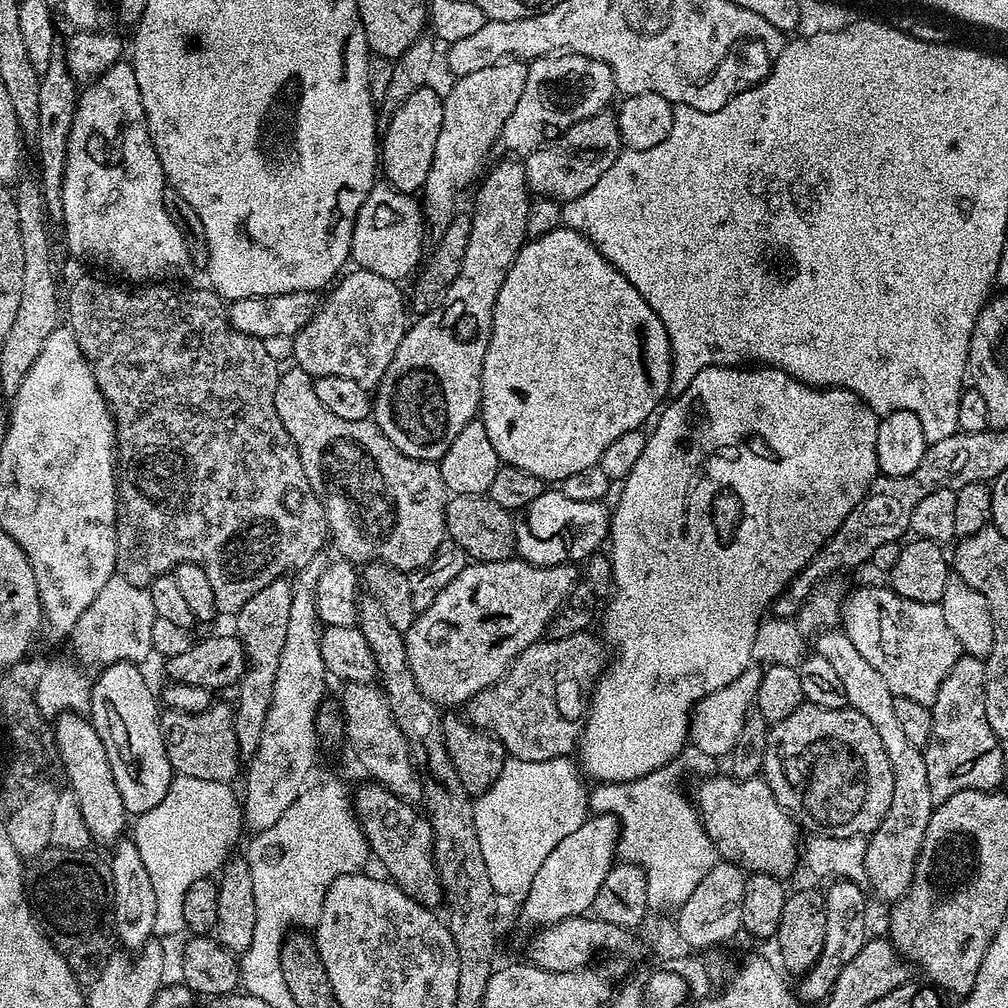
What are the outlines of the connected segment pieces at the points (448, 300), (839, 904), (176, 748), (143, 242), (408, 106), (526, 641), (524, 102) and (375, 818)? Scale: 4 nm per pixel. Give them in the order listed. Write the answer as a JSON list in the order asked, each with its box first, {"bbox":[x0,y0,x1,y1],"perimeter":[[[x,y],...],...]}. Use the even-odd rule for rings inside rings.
[{"bbox":[371,158,530,462],"perimeter":[[[516,158],[504,159],[508,160],[498,161],[496,168],[490,169],[488,173],[486,173],[487,171],[483,173],[483,176],[485,175],[484,181],[482,181],[483,176],[479,181],[479,184],[481,184],[480,189],[476,192],[476,201],[473,202],[472,208],[470,207],[470,215],[472,217],[470,242],[466,242],[466,258],[462,258],[462,266],[458,270],[458,276],[454,278],[452,285],[440,297],[440,302],[436,307],[423,313],[419,318],[416,318],[416,321],[413,319],[407,325],[407,332],[393,356],[393,361],[387,367],[380,383],[374,388],[371,419],[375,420],[376,425],[382,430],[382,434],[386,434],[386,438],[390,438],[390,442],[394,442],[394,446],[398,446],[398,450],[402,450],[402,454],[406,454],[410,458],[439,462],[446,454],[446,450],[450,450],[450,442],[454,442],[454,438],[458,438],[459,432],[462,431],[462,426],[466,426],[466,422],[477,419],[480,410],[480,375],[482,374],[482,366],[486,358],[488,339],[492,333],[492,307],[498,298],[498,290],[502,290],[502,282],[506,278],[506,274],[510,270],[510,266],[514,262],[518,250],[526,243],[526,214],[528,213],[528,205],[530,203],[530,193],[523,163]]]},{"bbox":[798,879,869,1002],"perimeter":[[[833,879],[828,889],[823,889],[824,909],[826,910],[826,938],[822,938],[822,954],[818,954],[818,960],[814,962],[812,968],[808,969],[803,976],[799,977],[800,992],[798,996],[801,1001],[817,1000],[823,1002],[827,1000],[828,993],[832,991],[834,982],[838,974],[862,950],[865,940],[869,939],[868,916],[864,913],[864,892],[861,885],[853,880]]]},{"bbox":[160,702,242,784],"perimeter":[[[220,702],[213,703],[211,708],[202,710],[201,712],[173,712],[171,710],[161,711],[160,729],[162,730],[162,738],[166,746],[166,754],[170,758],[170,766],[173,773],[189,776],[190,778],[206,778],[214,782],[222,782],[228,784],[236,776],[236,771],[241,771],[242,757],[238,750],[238,742],[234,734],[234,722],[232,717],[233,709],[228,708]]]},{"bbox":[62,62,193,285],"perimeter":[[[117,62],[85,88],[88,89],[85,92],[83,89],[76,101],[74,126],[70,126],[66,146],[66,170],[62,182],[64,240],[78,259],[101,264],[128,280],[137,280],[137,285],[175,281],[172,280],[175,276],[187,274],[193,262],[184,235],[174,222],[170,222],[170,214],[166,214],[166,206],[162,206],[166,187],[164,171],[148,133],[142,94],[131,63]]]},{"bbox":[378,86,443,194],"perimeter":[[[425,86],[414,90],[406,102],[397,106],[396,113],[387,117],[388,129],[382,132],[378,164],[383,179],[398,191],[416,194],[423,189],[426,174],[430,174],[430,166],[434,162],[434,146],[438,146],[438,130],[442,130],[443,109],[441,93],[436,93],[432,86]]]},{"bbox":[404,560,578,706],"perimeter":[[[495,560],[494,562],[469,562],[430,602],[424,612],[419,613],[416,621],[404,638],[406,658],[422,694],[430,698],[438,706],[444,704],[467,705],[468,699],[498,682],[504,672],[526,650],[526,646],[535,644],[548,631],[548,623],[565,607],[568,595],[578,583],[578,572],[568,564],[555,564],[549,568],[538,568],[534,564],[527,564],[524,560]]]},{"bbox":[499,54,616,158],"perimeter":[[[571,54],[540,56],[528,64],[522,98],[518,98],[514,114],[506,118],[500,130],[499,143],[504,143],[504,148],[508,151],[505,153],[520,158],[528,156],[536,148],[555,140],[570,126],[605,111],[612,96],[616,95],[614,74],[606,62]]]},{"bbox":[354,782,444,910],"perimeter":[[[367,782],[354,792],[356,821],[368,839],[373,857],[380,859],[393,884],[398,885],[414,902],[433,910],[441,907],[444,887],[436,875],[436,859],[432,856],[432,828],[409,801],[398,798],[375,782]]]}]

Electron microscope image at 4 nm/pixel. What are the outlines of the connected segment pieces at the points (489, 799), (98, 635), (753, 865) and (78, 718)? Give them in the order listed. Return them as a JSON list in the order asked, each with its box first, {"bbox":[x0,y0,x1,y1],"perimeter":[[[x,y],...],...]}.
[{"bbox":[472,757,589,902],"perimeter":[[[569,757],[546,762],[508,758],[490,790],[475,797],[472,825],[478,830],[478,846],[482,846],[482,858],[497,897],[522,902],[530,894],[530,882],[534,882],[534,874],[538,874],[550,850],[588,819],[589,789],[583,783],[577,765]]]},{"bbox":[72,574,156,670],"perimeter":[[[118,574],[111,576],[106,586],[98,590],[98,598],[90,602],[82,618],[72,627],[72,648],[86,667],[95,670],[109,668],[111,664],[143,665],[143,660],[153,655],[152,631],[156,617],[148,588],[133,586]]]},{"bbox":[694,774,798,878],"perimeter":[[[712,774],[696,788],[694,804],[700,814],[710,842],[716,847],[716,855],[721,861],[735,862],[749,873],[765,872],[768,876],[787,878],[798,868],[798,840],[796,844],[797,821],[778,806],[768,784],[759,775],[748,780],[735,780],[728,774]]]},{"bbox":[54,712,130,845],"perimeter":[[[78,712],[60,713],[55,717],[54,731],[54,747],[59,767],[62,772],[64,768],[68,775],[67,787],[74,794],[74,798],[78,798],[78,806],[82,806],[82,818],[90,829],[93,845],[115,845],[116,841],[125,835],[130,817],[122,806],[122,794],[118,794],[118,782],[114,782],[114,770],[110,770],[110,758],[106,758],[106,746],[102,746],[102,738],[98,738],[91,719]]]}]

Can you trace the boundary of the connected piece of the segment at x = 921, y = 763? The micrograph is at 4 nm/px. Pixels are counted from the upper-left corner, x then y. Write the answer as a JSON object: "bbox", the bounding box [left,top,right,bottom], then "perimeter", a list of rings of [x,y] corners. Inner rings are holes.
{"bbox":[815,630,934,902],"perimeter":[[[843,630],[822,631],[815,637],[815,655],[826,658],[830,666],[842,681],[842,690],[846,690],[848,704],[858,714],[870,721],[870,726],[878,730],[878,738],[882,738],[882,746],[886,750],[886,758],[890,758],[892,767],[892,801],[880,825],[871,836],[867,837],[868,845],[864,855],[864,874],[867,887],[880,900],[895,902],[901,900],[912,881],[916,859],[922,846],[922,838],[926,834],[926,826],[932,817],[934,801],[926,782],[926,762],[923,751],[906,742],[906,733],[898,723],[894,714],[894,696],[890,686],[886,686],[882,674],[862,658],[862,653],[854,647],[854,642]]]}

